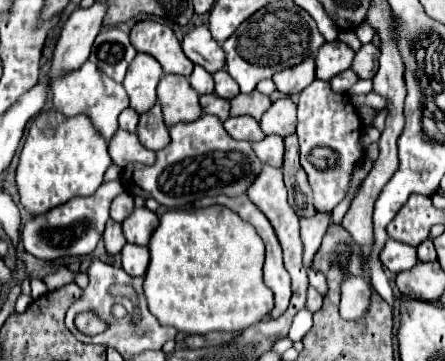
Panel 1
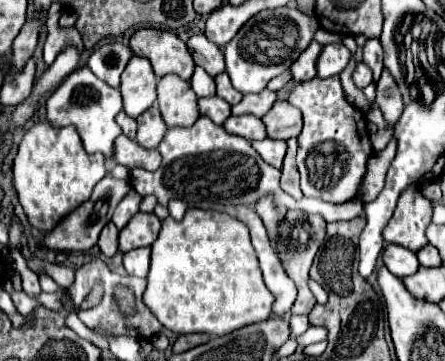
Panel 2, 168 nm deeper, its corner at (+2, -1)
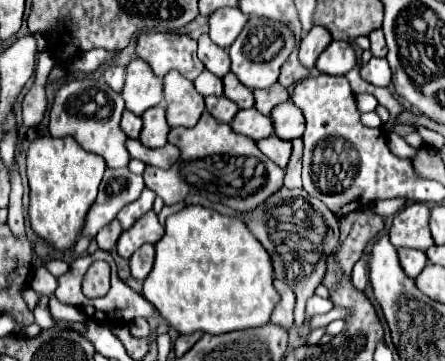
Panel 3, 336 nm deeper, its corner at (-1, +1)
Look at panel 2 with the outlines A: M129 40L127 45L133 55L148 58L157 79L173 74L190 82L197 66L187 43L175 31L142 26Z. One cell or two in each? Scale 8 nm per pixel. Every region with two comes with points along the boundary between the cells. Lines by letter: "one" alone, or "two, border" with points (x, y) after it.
A: one

